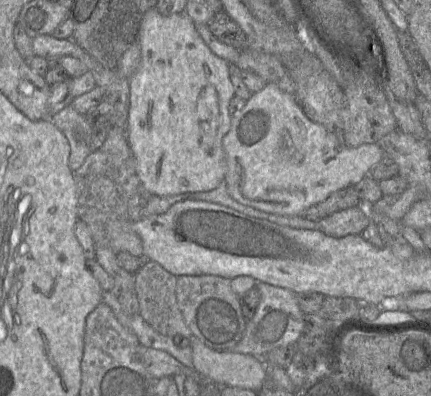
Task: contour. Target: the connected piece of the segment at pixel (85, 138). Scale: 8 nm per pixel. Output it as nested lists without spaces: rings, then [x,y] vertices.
[[[71,105],[48,117],[65,135],[70,145],[69,167],[74,172],[91,153],[92,126],[85,115]]]

